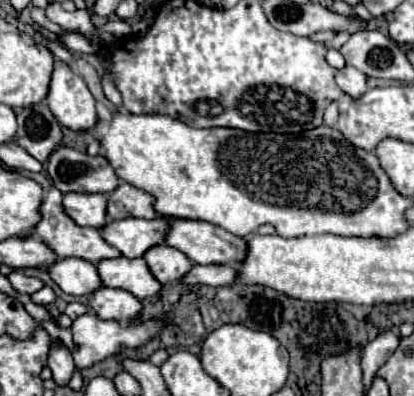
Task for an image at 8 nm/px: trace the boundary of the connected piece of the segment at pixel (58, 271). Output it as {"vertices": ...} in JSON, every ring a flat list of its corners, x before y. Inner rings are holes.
{"vertices":[[58,259,54,265,46,267,46,271,68,295,92,295,104,287,102,279,98,279,98,267,84,259]]}

